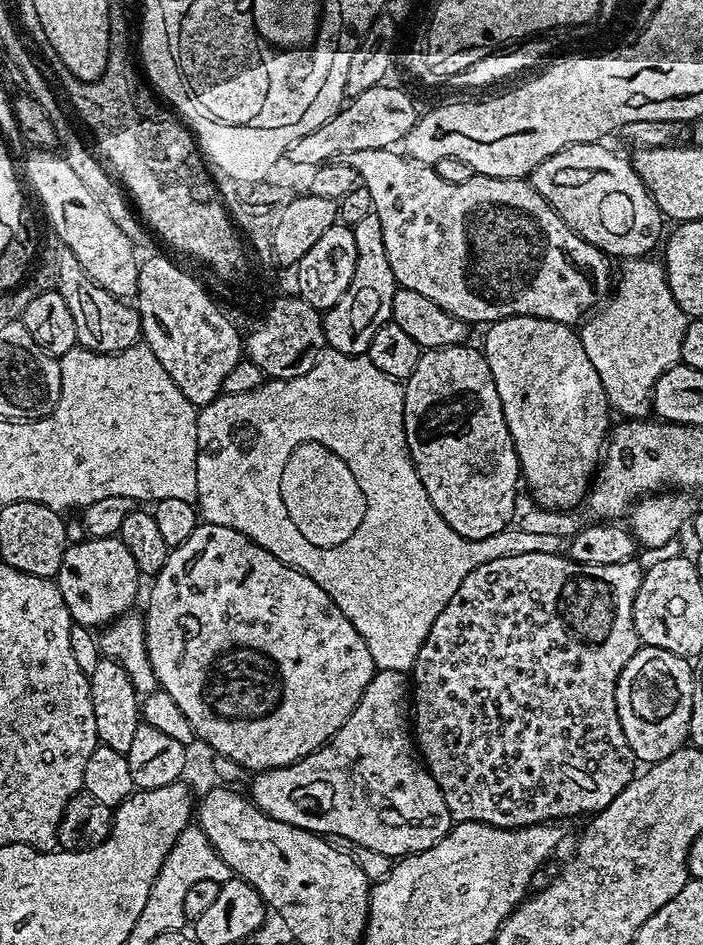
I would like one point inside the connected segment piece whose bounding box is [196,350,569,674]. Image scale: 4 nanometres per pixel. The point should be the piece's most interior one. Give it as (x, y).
(391, 580)

